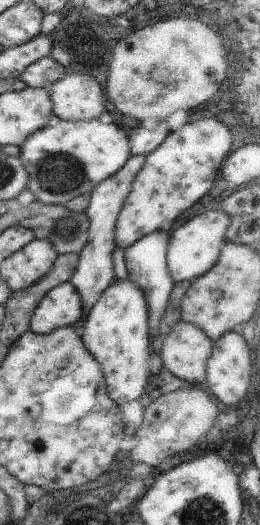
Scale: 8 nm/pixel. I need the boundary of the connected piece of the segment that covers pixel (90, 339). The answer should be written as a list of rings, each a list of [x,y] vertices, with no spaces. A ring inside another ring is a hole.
[[[129,279],[120,280],[117,283],[110,284],[94,307],[88,312],[83,327],[78,329],[80,337],[86,346],[86,349],[100,362],[102,373],[108,388],[108,393],[112,399],[121,407],[140,399],[148,385],[149,372],[149,351],[150,351],[150,334],[148,321],[147,301],[143,291]]]

